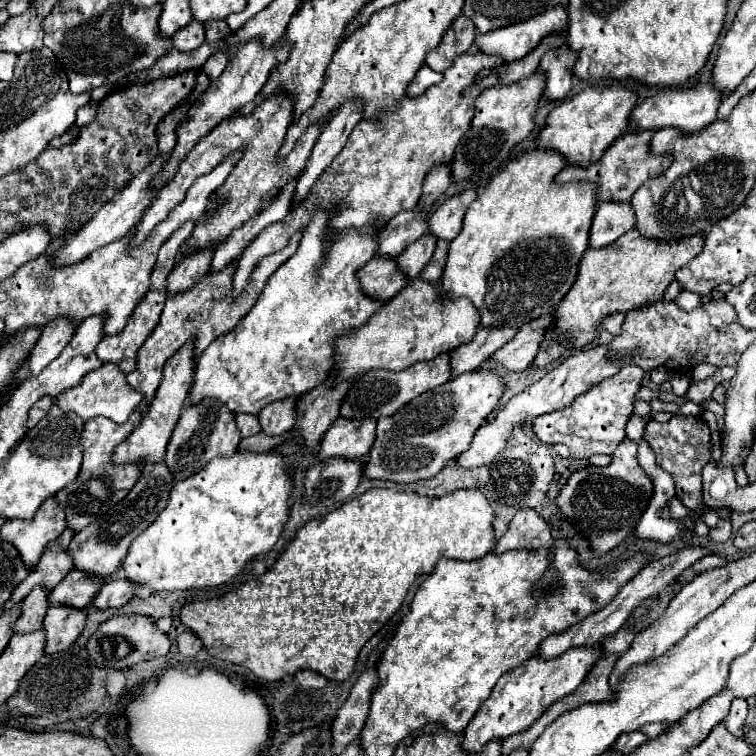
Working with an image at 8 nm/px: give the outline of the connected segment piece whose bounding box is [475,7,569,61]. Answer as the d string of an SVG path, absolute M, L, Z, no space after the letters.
M555 7L555 11L535 15L535 19L529 19L527 23L517 23L485 35L477 35L475 45L485 55L497 55L505 61L517 61L531 49L535 49L545 35L567 31L567 25L567 9Z

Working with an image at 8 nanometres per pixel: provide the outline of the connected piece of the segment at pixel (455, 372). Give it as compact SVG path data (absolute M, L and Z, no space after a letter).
M495 327L495 331L479 329L469 343L451 351L451 379L459 377L461 373L475 371L485 359L491 357L493 351L505 345L515 331L517 327Z

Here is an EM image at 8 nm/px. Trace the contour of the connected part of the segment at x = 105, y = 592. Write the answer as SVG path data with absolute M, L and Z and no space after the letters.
M109 579L101 585L99 593L93 597L91 607L95 609L111 609L111 607L123 607L131 599L131 589L135 585L127 583L127 579Z

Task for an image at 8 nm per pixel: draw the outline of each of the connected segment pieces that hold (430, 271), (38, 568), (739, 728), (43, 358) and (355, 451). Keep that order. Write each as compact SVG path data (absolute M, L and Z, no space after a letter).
M439 239L439 241L437 241L437 247L435 247L435 253L433 253L433 257L431 257L431 261L429 261L427 267L423 269L423 275L421 275L423 281L435 283L435 281L441 279L441 273L443 273L443 267L445 267L445 259L447 259L447 249L449 249L449 241Z
M55 541L49 543L39 563L31 569L27 579L15 587L11 599L3 607L5 609L15 607L15 603L21 601L25 595L29 595L35 587L45 587L47 591L51 591L51 587L55 587L69 571L71 571L71 555L59 549Z
M733 699L729 714L723 720L724 725L737 735L743 735L743 723L747 717L747 701L745 699Z
M55 319L55 323L49 323L47 327L43 327L41 337L33 345L27 359L29 377L39 375L63 351L63 347L69 343L73 333L75 333L75 327L71 327L67 319Z
M335 419L333 425L321 437L319 459L343 457L343 459L363 459L375 441L375 421L351 421L351 419Z

